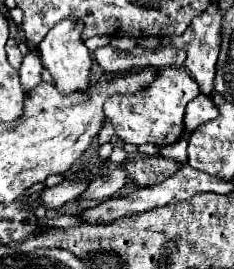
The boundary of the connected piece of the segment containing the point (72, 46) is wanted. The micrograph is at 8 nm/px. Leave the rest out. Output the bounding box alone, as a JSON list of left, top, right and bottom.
[39,18,91,94]

